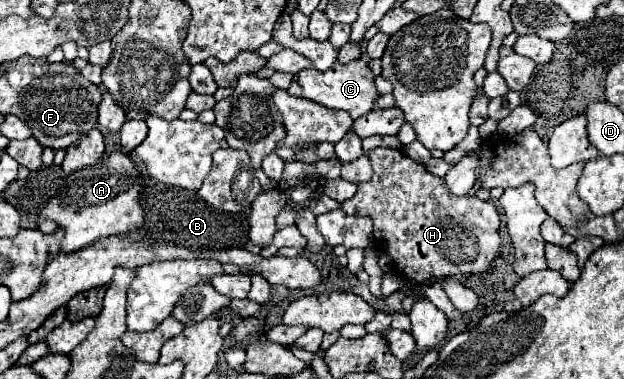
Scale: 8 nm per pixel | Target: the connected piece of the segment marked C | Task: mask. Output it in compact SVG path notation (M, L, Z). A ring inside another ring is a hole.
M363 58L351 60L347 64L335 62L329 70L319 72L319 70L299 70L293 76L293 82L287 90L293 96L301 96L307 100L313 100L321 106L327 108L335 108L335 110L345 110L351 114L353 120L357 120L359 116L367 114L373 110L373 100L377 98L375 92L375 84L373 84L373 72L369 70L367 62Z

